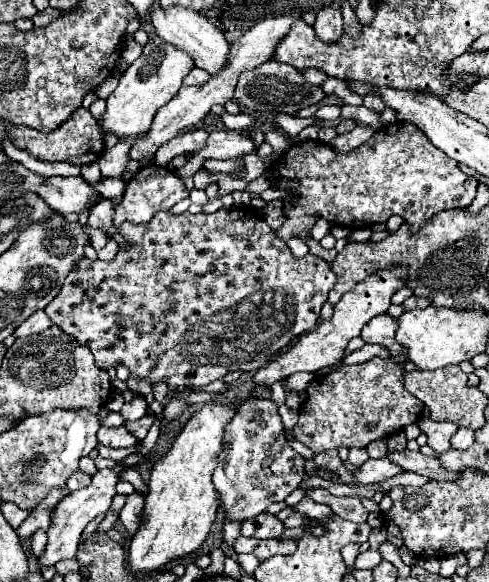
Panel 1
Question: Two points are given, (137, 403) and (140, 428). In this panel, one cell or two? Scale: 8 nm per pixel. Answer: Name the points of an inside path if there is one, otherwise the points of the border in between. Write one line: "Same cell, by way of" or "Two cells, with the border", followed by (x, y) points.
Two cells, with the border (125, 423), (130, 423), (139, 420), (140, 418), (142, 418), (142, 416), (145, 416), (149, 411)

